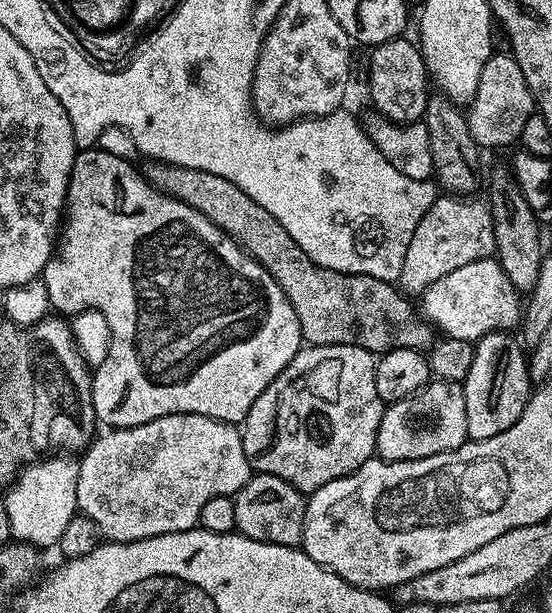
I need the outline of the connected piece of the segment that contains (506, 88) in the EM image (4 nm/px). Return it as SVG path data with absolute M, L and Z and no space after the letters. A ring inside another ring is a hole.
M493 53L478 77L478 89L466 107L468 132L482 149L508 147L515 144L522 133L522 125L534 114L534 96L522 77L522 69L511 55Z

